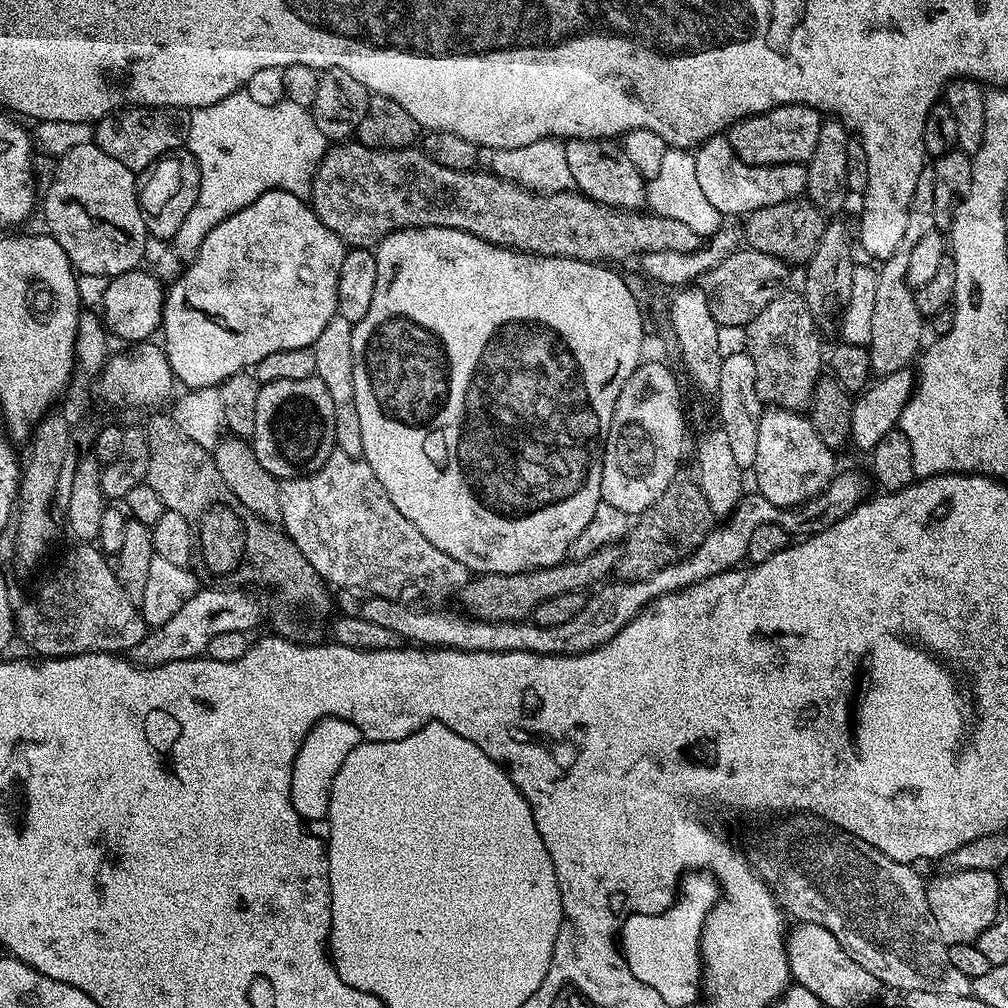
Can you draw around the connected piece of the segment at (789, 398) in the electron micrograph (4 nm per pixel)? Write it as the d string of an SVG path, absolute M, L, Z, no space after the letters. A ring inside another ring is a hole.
M782 294L755 316L745 327L747 354L754 362L754 386L758 390L758 398L773 408L785 408L788 412L800 412L807 409L812 402L816 382L822 375L820 369L820 340L816 337L818 325L807 308L803 295L788 296Z

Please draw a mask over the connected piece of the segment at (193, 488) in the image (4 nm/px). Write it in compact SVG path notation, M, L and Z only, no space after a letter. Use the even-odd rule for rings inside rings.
M160 414L149 415L152 417L149 418L148 424L146 423L150 446L150 466L146 483L154 490L158 490L158 498L162 498L167 511L178 512L184 516L184 506L190 506L188 512L194 516L200 512L200 508L204 508L208 502L212 502L216 496L222 494L220 484L224 479L222 474L218 474L216 461L209 449L198 446L198 442L180 433L171 415L156 415ZM190 458L198 458L198 460L190 460ZM202 490L208 492L206 500L202 500L206 494Z

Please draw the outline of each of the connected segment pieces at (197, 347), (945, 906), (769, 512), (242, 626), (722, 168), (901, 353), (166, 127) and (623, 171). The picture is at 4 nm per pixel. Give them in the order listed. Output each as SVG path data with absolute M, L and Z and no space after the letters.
M279 190L264 192L253 204L238 210L230 218L226 218L218 226L214 226L214 230L210 230L210 234L206 234L195 260L191 261L185 267L188 269L172 285L168 284L166 288L162 345L165 354L168 355L175 379L181 385L184 383L183 387L188 390L193 388L215 388L234 374L255 369L256 364L262 362L262 358L267 358L270 354L278 354L278 350L298 350L299 348L312 347L316 343L318 334L322 334L322 330L326 330L326 322L330 322L330 318L338 315L336 311L338 274L342 270L342 258L345 251L344 241L340 239L338 234L334 234L334 230L330 230L316 217L316 212L307 199Z
M990 869L945 870L926 884L928 905L936 933L947 945L956 943L971 944L987 927L997 920L1000 911L1000 876Z
M837 471L832 481L817 496L810 498L805 504L796 505L795 508L779 508L761 492L749 491L740 499L732 515L721 523L724 525L714 527L692 553L670 565L662 566L641 581L617 579L614 584L601 583L595 589L597 592L585 599L582 610L578 610L574 618L561 622L559 626L538 626L522 620L486 622L475 620L473 616L460 610L447 612L444 608L411 608L410 605L403 604L403 599L387 600L381 596L368 596L365 599L362 616L370 622L378 622L383 629L392 630L400 636L401 641L411 642L416 646L456 648L459 652L536 652L540 656L577 656L582 652L592 652L610 642L610 638L618 635L647 604L659 596L668 596L672 592L694 586L714 574L735 569L747 557L750 537L754 535L754 530L758 530L758 526L777 524L792 538L807 538L814 532L834 526L834 522L846 518L846 514L864 503L869 495L869 481L866 476L865 480L860 472Z
M201 587L194 594L194 598L190 598L190 602L186 602L186 606L182 606L182 610L178 610L178 614L174 614L174 618L170 618L170 622L162 622L159 628L149 630L142 638L142 642L138 642L138 646L134 646L131 652L127 653L126 659L139 668L157 668L158 666L166 666L170 662L182 662L183 660L195 660L203 657L207 653L210 642L217 634L251 633L252 627L260 620L259 602L247 592L249 591L247 587L224 587Z
M724 134L711 136L695 149L694 169L703 196L724 218L743 218L754 210L762 210L762 206L778 206L778 202L799 200L808 186L807 163L770 166L747 164L738 158L738 154L734 154Z
M925 166L922 174L918 178L918 186L914 190L914 198L910 198L910 206L906 214L906 234L902 234L902 242L898 242L898 250L892 252L890 258L886 258L879 265L876 273L876 285L874 286L874 315L870 317L870 330L872 331L872 339L870 341L870 351L868 357L872 363L872 372L877 377L883 378L895 371L907 369L909 365L917 359L918 353L921 351L920 335L924 332L925 317L921 316L918 310L918 302L916 301L916 293L906 282L906 270L910 267L910 250L914 250L914 246L918 246L918 242L922 242L922 238L926 238L926 234L930 234L936 228L936 215L934 214L934 174L931 167Z
M126 107L110 112L94 124L94 143L110 158L118 158L122 166L140 174L156 163L161 156L183 149L190 134L190 112L187 108L134 108Z
M569 140L565 143L567 165L570 166L575 191L594 202L623 212L639 212L645 207L647 190L642 174L626 158L623 147L612 140Z

